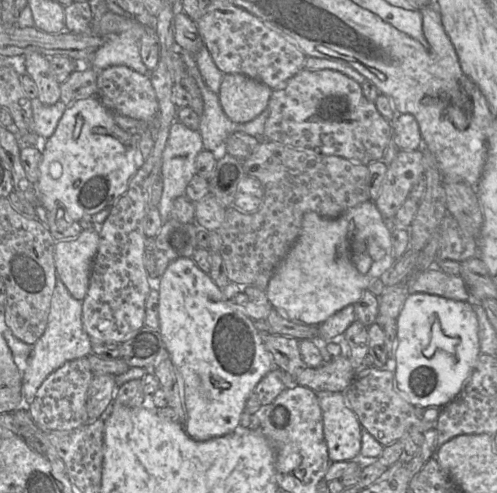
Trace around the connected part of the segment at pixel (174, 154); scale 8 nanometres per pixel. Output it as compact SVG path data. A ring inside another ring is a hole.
M178 121L172 123L162 155L160 175L163 192L157 206L163 223L171 219L173 201L185 195L188 183L196 174L196 157L202 150L204 147L199 131Z

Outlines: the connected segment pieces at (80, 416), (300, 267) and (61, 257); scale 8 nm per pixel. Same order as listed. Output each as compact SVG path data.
M87 358L66 362L63 366L53 371L38 388L33 402L26 406L32 420L38 428L43 431L68 431L94 422L88 421L86 409L87 392L93 375Z
M374 201L354 206L337 218L324 218L309 211L303 215L301 232L269 280L266 294L272 307L288 319L319 326L344 307L355 304L370 283L395 263L391 231Z
M83 230L77 238L56 241L54 245L56 273L69 293L81 302L88 292L98 246L97 230Z

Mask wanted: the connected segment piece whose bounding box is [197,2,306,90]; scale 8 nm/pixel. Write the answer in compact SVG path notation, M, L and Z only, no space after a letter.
M212 2L197 21L199 34L223 74L243 74L275 90L305 69L306 55L298 46L268 28L257 16L229 3Z

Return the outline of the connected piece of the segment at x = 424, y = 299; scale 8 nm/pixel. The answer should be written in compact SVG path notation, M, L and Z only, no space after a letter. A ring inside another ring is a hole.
M410 293L406 297L396 322L399 342L392 370L397 387L400 389L398 393L414 406L444 407L468 385L470 380L469 374L471 374L476 360L481 353L478 336L478 319L472 303L470 301L457 301L428 293ZM433 315L437 315L439 318L442 331L445 335L458 338L455 356L441 349L437 349L431 357L424 355L423 349L426 348L430 341Z

